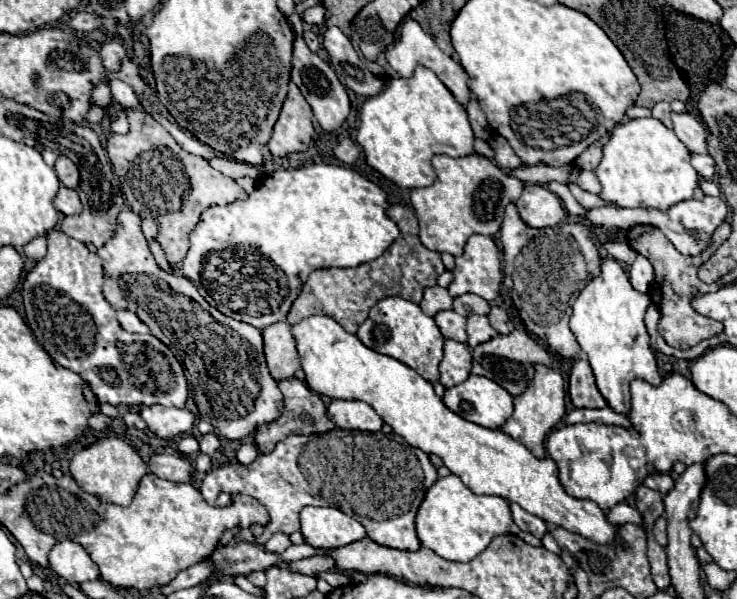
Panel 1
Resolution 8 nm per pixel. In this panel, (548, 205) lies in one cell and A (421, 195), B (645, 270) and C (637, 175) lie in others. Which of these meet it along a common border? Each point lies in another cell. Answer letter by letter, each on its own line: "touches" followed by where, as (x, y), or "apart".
A: touches (521, 193)
B: apart
C: apart

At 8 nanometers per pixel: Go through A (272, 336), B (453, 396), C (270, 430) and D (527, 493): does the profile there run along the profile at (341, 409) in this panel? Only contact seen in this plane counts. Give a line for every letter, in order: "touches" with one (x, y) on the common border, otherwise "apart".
A: apart
B: apart
C: touches (327, 414)
D: touches (361, 401)

